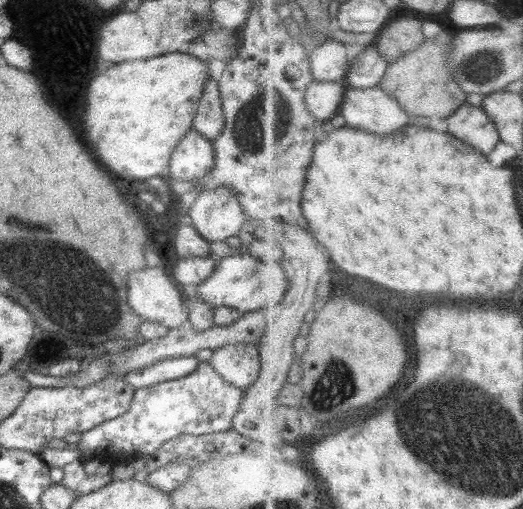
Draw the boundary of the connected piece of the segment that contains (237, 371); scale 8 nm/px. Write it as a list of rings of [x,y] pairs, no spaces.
[[[258,342],[228,344],[214,349],[209,362],[227,383],[245,391],[260,376]]]

